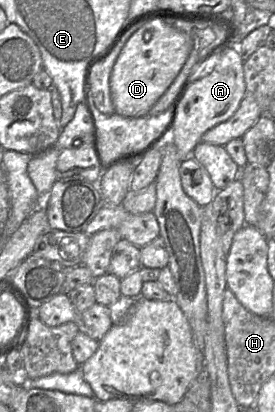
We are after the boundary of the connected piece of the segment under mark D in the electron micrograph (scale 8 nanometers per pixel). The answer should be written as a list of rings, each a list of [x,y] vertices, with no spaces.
[[[147,17],[137,28],[121,50],[110,76],[115,113],[127,118],[144,117],[149,113],[175,80],[192,50],[191,38],[169,25],[166,19]]]

